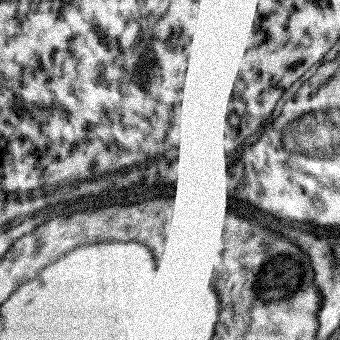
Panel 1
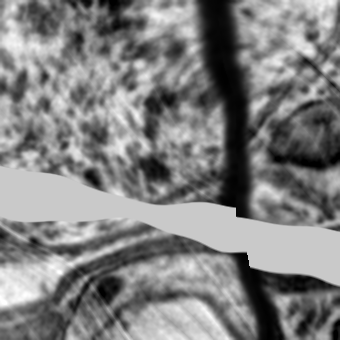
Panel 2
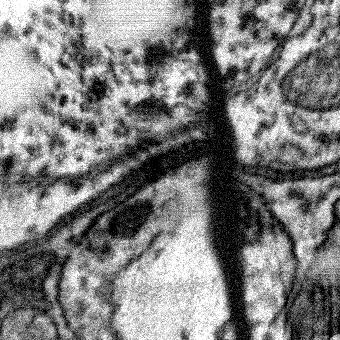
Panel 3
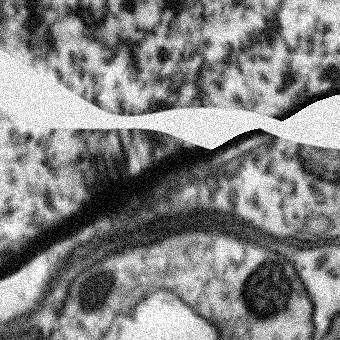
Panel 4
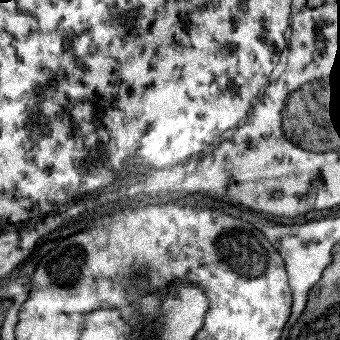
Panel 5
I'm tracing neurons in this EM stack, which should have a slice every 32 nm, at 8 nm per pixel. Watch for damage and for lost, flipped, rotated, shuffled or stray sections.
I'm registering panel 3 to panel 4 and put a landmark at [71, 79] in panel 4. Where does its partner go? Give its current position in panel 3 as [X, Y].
[50, 18]

